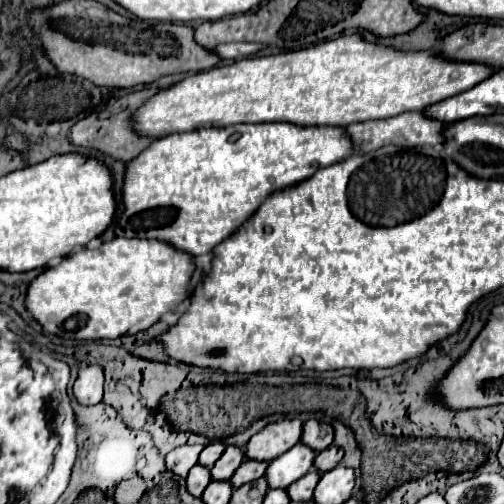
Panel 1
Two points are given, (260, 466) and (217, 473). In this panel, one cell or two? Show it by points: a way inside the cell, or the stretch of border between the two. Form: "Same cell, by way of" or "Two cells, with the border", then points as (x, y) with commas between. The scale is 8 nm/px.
Two cells, with the border (230, 480), (230, 477), (234, 475), (236, 469), (240, 467), (242, 461), (244, 461), (245, 458)

